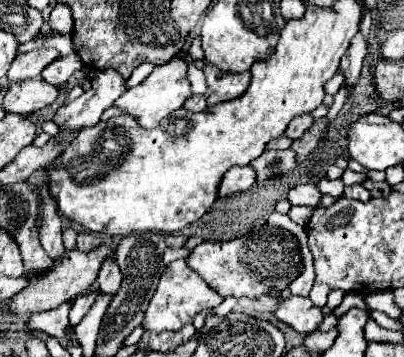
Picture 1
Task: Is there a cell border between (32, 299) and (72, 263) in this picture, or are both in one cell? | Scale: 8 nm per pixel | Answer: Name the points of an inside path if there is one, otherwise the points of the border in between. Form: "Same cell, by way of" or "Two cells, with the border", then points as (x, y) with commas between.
Same cell, by way of (58, 286)

